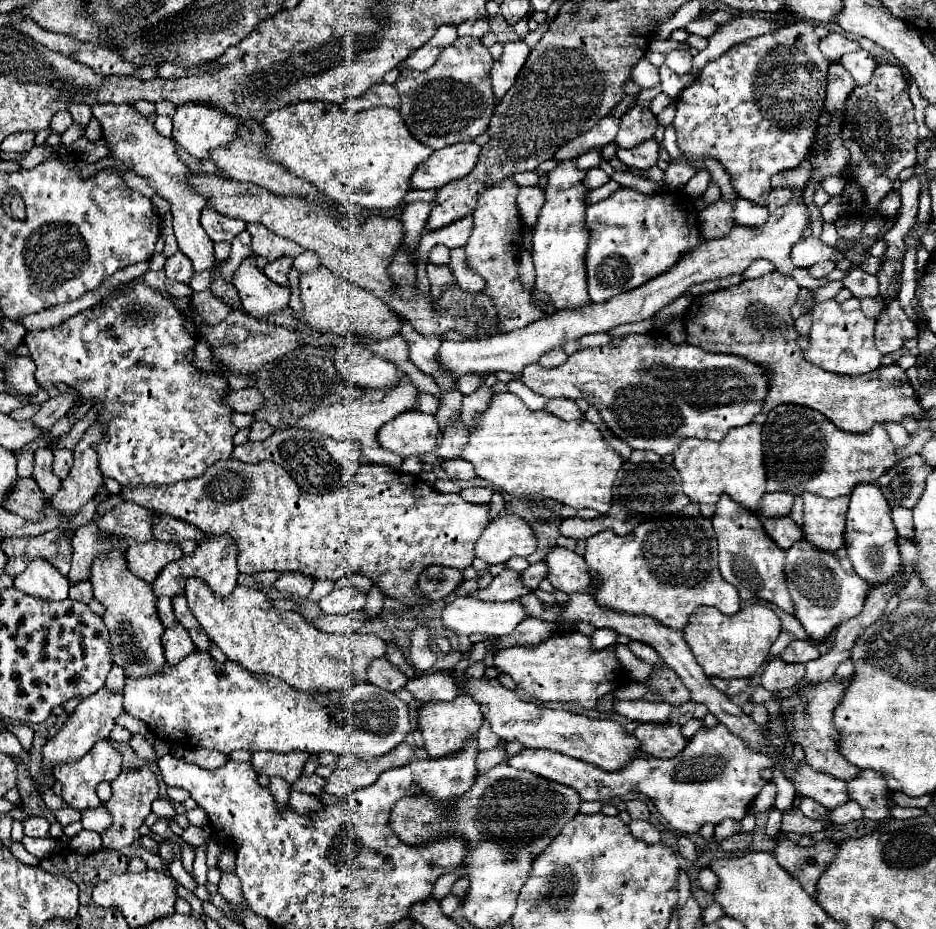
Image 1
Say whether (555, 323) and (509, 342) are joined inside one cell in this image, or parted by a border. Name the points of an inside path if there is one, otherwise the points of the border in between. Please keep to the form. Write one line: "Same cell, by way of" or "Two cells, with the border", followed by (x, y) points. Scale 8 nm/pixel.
Same cell, by way of (537, 340)

